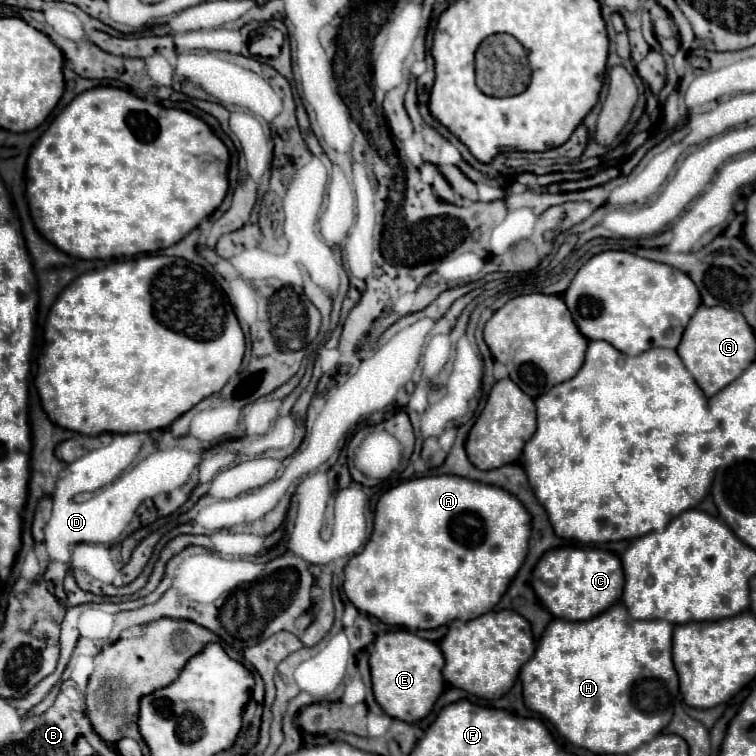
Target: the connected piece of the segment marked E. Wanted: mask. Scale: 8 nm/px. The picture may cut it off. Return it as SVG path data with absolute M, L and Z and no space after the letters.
M396 630L376 636L370 652L370 672L372 672L372 692L380 708L398 720L418 722L422 720L438 700L444 690L442 668L444 656L436 642L424 640L412 632Z

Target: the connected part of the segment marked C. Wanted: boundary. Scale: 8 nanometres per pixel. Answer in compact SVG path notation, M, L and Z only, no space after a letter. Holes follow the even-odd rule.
M554 548L548 550L536 564L532 578L534 592L544 602L550 614L562 620L590 620L616 604L622 596L624 574L620 558L600 548ZM568 578L566 590L554 590L558 580Z

